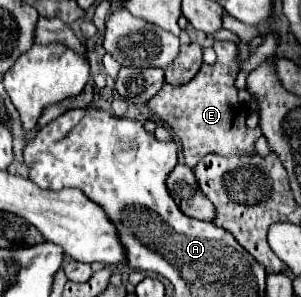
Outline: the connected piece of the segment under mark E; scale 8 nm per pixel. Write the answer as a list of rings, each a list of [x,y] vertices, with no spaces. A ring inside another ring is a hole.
[[[214,42],[214,52],[218,56],[214,66],[202,64],[200,72],[192,78],[192,82],[184,84],[184,86],[168,86],[164,84],[160,88],[160,92],[148,102],[148,106],[152,108],[152,112],[158,116],[158,120],[162,124],[166,124],[182,142],[182,152],[184,152],[184,162],[194,168],[198,164],[200,158],[204,158],[210,152],[222,154],[222,156],[232,156],[232,154],[250,154],[254,152],[254,142],[260,136],[260,130],[248,130],[244,120],[246,120],[246,106],[238,100],[238,90],[234,88],[234,80],[238,74],[238,52],[236,52],[236,44],[234,42]]]

